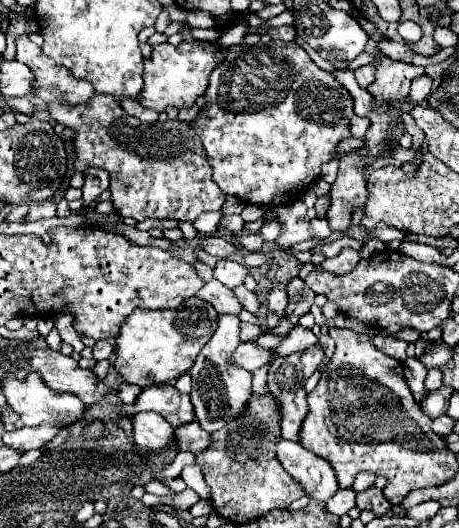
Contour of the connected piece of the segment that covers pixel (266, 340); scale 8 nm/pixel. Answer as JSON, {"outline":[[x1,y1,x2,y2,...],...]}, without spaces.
{"outline":[[261,334,259,338,257,338,257,344,259,346,263,346,263,348,277,348,281,342,285,340,285,336,275,336,275,334]]}

